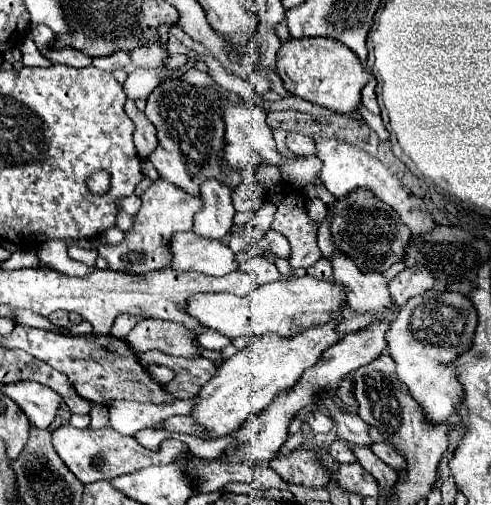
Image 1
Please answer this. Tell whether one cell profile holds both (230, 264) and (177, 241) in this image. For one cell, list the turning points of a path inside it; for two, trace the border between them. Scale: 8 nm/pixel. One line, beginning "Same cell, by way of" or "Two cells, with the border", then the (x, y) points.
Same cell, by way of (202, 253)

